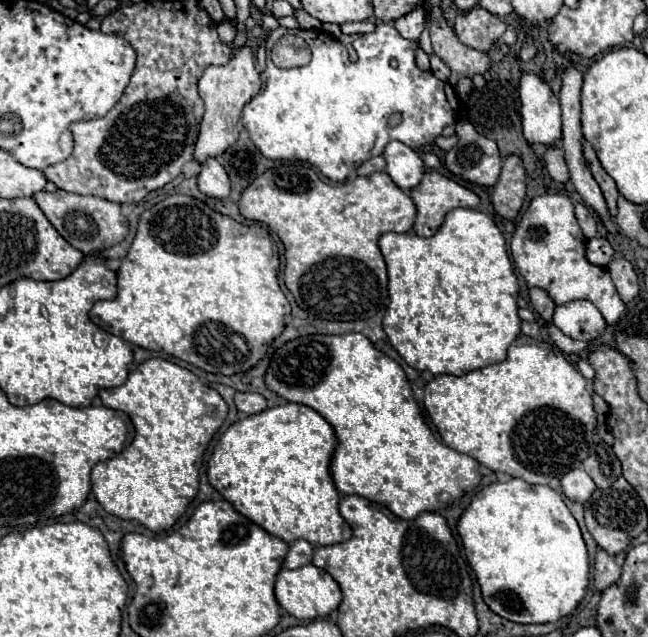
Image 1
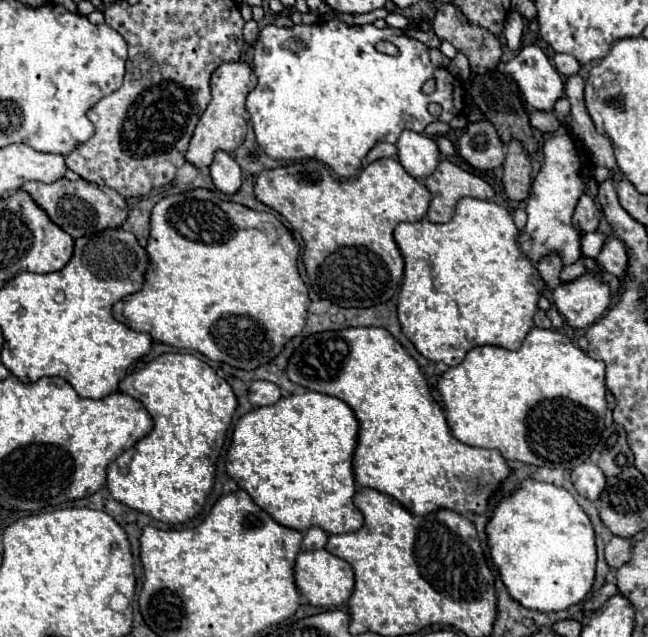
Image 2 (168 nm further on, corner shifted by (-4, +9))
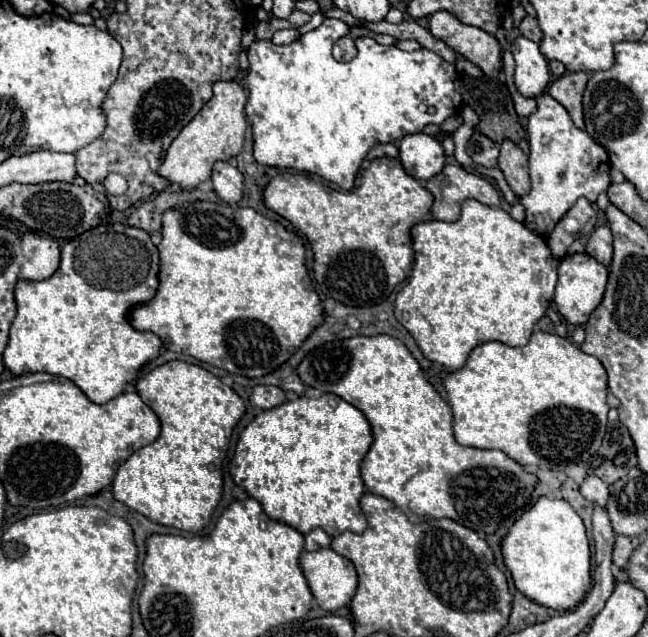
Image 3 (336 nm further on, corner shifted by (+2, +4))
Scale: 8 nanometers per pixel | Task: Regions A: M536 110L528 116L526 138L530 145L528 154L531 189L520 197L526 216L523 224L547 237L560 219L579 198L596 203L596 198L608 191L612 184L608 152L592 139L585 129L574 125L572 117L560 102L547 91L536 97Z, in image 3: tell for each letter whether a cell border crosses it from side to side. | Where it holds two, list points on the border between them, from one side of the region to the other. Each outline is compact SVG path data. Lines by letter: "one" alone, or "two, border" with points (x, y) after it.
A: one

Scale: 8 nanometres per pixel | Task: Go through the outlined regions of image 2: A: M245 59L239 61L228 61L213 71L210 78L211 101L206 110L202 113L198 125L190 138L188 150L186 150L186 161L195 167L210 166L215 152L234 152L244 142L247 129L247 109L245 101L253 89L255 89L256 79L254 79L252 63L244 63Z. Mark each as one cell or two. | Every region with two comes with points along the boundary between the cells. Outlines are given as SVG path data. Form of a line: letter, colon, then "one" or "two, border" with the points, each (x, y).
A: one

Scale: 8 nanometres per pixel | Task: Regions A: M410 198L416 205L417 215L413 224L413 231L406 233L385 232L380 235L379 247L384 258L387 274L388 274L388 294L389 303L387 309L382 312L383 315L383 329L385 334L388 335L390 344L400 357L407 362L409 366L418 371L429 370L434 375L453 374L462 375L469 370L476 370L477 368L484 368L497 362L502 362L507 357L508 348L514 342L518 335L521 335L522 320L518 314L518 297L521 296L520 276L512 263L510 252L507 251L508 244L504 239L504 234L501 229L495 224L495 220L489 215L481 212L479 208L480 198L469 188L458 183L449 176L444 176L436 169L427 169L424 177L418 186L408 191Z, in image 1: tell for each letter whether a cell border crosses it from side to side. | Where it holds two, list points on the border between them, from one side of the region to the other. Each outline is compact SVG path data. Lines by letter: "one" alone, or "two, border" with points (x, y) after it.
A: two, border (477, 209), (470, 207), (456, 207), (452, 209), (432, 235), (417, 235), (412, 231)

